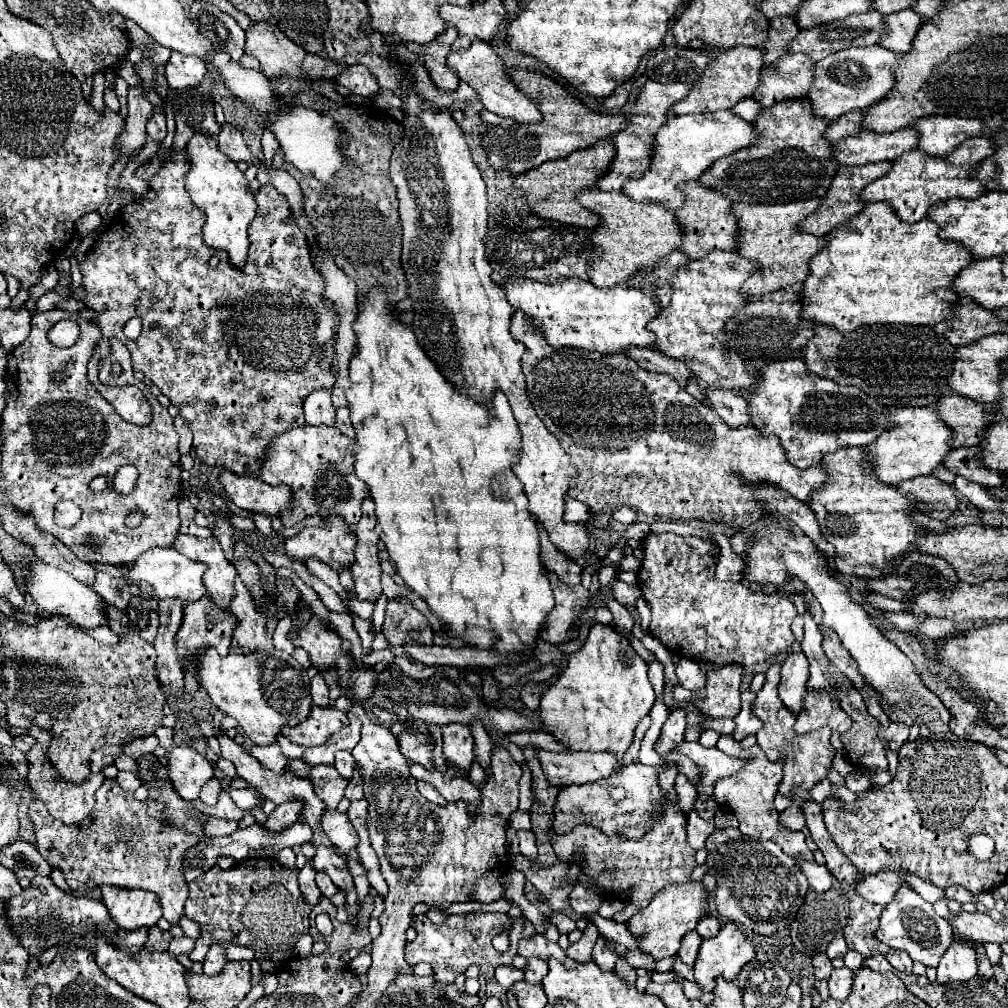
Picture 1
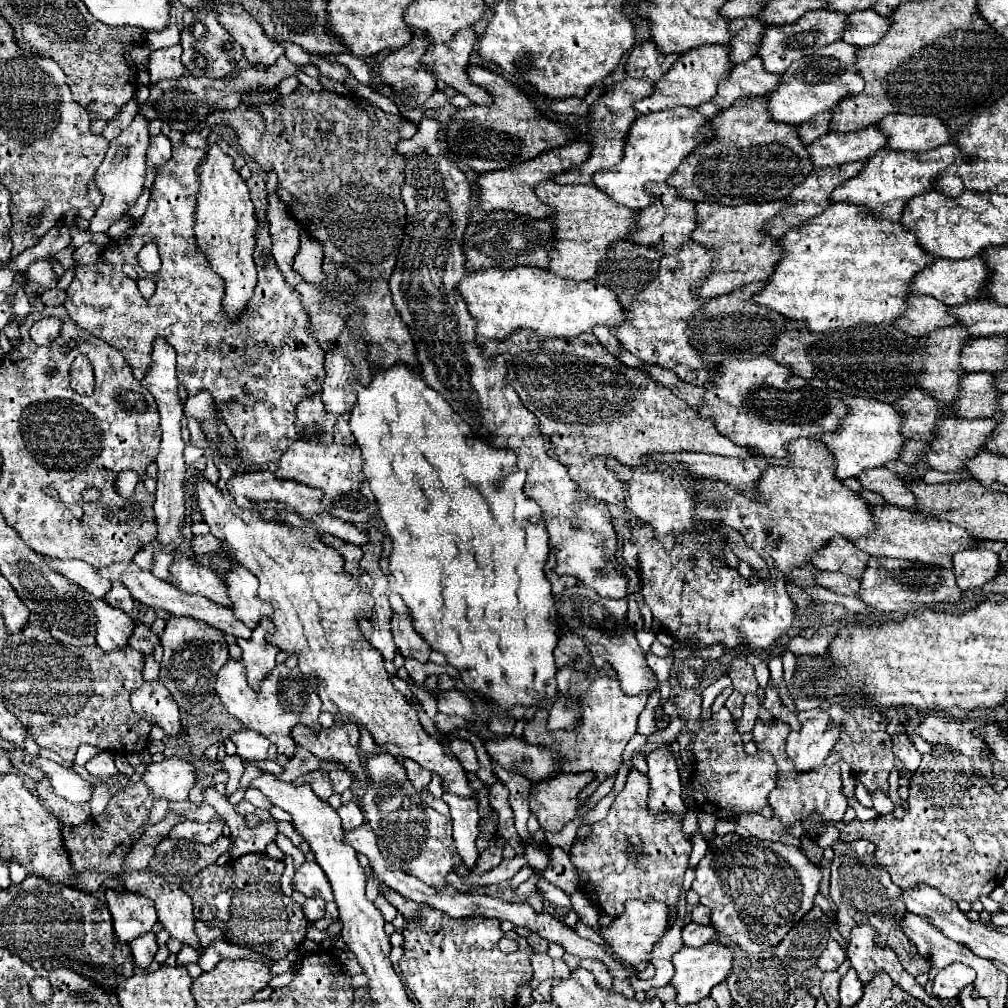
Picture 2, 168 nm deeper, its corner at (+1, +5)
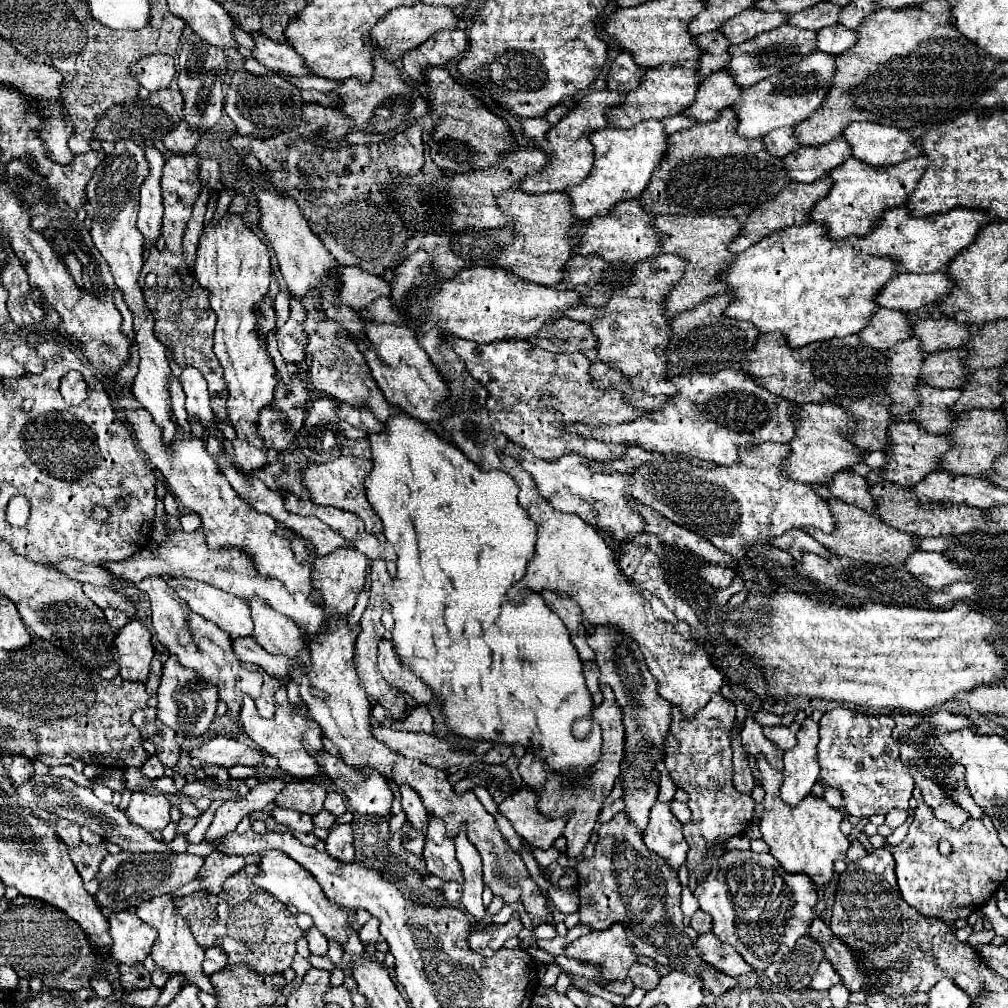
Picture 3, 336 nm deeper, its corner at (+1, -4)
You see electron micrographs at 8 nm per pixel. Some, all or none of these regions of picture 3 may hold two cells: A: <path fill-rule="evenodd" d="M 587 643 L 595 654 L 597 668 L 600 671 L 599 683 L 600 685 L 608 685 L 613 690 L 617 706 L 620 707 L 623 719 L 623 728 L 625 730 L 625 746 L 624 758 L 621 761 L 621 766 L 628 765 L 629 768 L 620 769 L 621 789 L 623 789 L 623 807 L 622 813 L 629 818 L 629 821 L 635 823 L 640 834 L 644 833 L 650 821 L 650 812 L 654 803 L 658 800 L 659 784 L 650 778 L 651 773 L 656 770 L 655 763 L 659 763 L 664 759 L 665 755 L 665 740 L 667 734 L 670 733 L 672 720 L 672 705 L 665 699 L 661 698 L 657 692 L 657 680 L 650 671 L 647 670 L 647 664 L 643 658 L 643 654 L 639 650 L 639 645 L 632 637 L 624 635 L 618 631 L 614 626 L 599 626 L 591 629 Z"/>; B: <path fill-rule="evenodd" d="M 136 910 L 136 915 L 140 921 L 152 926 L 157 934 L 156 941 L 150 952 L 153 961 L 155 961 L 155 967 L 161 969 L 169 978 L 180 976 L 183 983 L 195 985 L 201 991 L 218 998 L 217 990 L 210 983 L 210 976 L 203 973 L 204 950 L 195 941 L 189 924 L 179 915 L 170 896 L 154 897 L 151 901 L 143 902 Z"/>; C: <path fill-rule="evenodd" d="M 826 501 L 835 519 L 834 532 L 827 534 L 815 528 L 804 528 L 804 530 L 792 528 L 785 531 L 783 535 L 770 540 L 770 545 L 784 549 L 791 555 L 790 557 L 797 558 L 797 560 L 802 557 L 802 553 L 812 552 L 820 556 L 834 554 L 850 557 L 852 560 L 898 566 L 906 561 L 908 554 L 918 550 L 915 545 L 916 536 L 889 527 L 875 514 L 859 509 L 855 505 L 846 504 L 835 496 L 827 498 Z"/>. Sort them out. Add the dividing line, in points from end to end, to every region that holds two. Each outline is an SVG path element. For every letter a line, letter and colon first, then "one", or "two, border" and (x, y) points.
A: one
B: one
C: two, border (804, 529), (817, 541), (831, 554)

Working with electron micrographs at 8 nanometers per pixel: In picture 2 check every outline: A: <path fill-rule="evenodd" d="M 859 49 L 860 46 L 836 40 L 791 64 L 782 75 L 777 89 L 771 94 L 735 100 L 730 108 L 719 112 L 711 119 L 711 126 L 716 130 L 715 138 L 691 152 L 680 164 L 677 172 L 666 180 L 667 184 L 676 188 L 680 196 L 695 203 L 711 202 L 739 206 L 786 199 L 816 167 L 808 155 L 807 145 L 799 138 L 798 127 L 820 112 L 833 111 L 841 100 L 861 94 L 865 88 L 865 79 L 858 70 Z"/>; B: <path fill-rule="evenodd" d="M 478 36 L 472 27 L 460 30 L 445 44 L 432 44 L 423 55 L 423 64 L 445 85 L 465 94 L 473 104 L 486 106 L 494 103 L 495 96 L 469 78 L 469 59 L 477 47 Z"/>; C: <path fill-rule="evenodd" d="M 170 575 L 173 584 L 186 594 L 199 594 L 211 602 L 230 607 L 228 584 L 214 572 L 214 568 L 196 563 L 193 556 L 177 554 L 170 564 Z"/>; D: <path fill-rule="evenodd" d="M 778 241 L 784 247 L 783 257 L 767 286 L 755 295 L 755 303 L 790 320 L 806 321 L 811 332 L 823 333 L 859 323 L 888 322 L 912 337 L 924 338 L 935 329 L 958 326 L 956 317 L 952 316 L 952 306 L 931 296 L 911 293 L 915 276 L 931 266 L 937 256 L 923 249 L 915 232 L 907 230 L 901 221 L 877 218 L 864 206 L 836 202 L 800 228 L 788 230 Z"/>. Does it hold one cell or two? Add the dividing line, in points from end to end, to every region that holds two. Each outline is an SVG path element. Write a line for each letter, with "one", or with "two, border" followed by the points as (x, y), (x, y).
A: two, border (768, 95), (767, 106), (770, 116), (777, 121), (792, 123), (797, 127)
B: one
C: one
D: two, border (912, 293), (907, 298), (904, 312), (891, 322)

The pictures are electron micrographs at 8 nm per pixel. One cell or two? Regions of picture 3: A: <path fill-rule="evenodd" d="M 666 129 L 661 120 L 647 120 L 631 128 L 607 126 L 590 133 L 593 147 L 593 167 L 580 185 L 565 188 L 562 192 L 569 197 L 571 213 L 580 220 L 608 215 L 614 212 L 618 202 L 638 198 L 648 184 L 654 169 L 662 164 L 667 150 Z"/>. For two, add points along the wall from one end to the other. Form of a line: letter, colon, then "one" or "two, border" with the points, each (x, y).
A: one

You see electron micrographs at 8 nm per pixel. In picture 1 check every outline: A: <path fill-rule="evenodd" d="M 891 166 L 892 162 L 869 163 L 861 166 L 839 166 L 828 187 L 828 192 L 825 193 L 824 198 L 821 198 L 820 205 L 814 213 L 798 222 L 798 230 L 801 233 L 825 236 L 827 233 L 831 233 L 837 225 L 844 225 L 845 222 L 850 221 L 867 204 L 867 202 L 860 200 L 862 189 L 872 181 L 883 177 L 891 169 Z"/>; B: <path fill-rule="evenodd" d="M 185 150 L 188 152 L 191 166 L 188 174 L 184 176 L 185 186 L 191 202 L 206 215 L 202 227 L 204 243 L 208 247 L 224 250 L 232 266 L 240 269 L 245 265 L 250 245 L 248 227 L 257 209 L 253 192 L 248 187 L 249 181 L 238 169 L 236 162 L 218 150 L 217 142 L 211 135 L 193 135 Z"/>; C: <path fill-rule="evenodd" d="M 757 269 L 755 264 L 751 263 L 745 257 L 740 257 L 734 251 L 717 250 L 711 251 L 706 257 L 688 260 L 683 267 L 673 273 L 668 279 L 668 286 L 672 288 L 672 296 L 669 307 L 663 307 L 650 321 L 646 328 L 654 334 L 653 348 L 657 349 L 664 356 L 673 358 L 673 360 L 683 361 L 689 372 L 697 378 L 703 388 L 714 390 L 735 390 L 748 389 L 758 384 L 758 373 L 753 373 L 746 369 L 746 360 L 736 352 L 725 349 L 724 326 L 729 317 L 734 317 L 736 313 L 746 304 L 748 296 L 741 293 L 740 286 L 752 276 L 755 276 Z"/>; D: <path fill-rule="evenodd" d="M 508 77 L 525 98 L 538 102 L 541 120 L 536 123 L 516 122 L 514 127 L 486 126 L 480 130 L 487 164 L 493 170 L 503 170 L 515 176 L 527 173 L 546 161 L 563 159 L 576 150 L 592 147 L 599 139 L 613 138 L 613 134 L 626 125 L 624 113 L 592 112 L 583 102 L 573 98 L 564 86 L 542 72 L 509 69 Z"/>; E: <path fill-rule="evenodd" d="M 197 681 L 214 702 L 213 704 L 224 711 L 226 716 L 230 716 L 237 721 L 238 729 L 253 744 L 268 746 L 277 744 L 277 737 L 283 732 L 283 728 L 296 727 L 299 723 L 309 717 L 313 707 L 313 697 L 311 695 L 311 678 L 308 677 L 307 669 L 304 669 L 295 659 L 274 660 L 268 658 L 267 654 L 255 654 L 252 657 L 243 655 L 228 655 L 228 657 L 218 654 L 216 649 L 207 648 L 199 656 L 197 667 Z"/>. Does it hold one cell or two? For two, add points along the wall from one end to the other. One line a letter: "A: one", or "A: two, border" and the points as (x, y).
A: one
B: one
C: one
D: one
E: one

